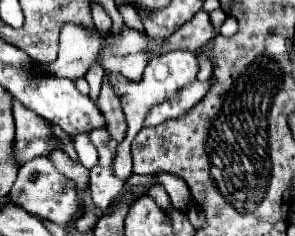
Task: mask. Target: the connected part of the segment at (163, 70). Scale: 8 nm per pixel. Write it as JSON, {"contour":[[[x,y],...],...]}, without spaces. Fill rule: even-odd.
{"contour":[[[172,51],[172,53],[166,53],[164,57],[156,57],[156,59],[148,61],[148,65],[144,69],[144,77],[140,81],[128,81],[120,73],[108,73],[108,83],[112,85],[112,91],[116,93],[116,97],[120,99],[122,111],[124,111],[126,123],[128,123],[126,139],[118,147],[118,155],[114,159],[114,173],[120,179],[126,181],[130,177],[130,173],[132,173],[130,143],[132,143],[134,135],[144,127],[144,121],[146,121],[148,113],[152,111],[152,107],[176,97],[188,83],[192,83],[196,79],[196,73],[198,73],[198,61],[194,59],[194,53],[190,53],[190,51]]]}

